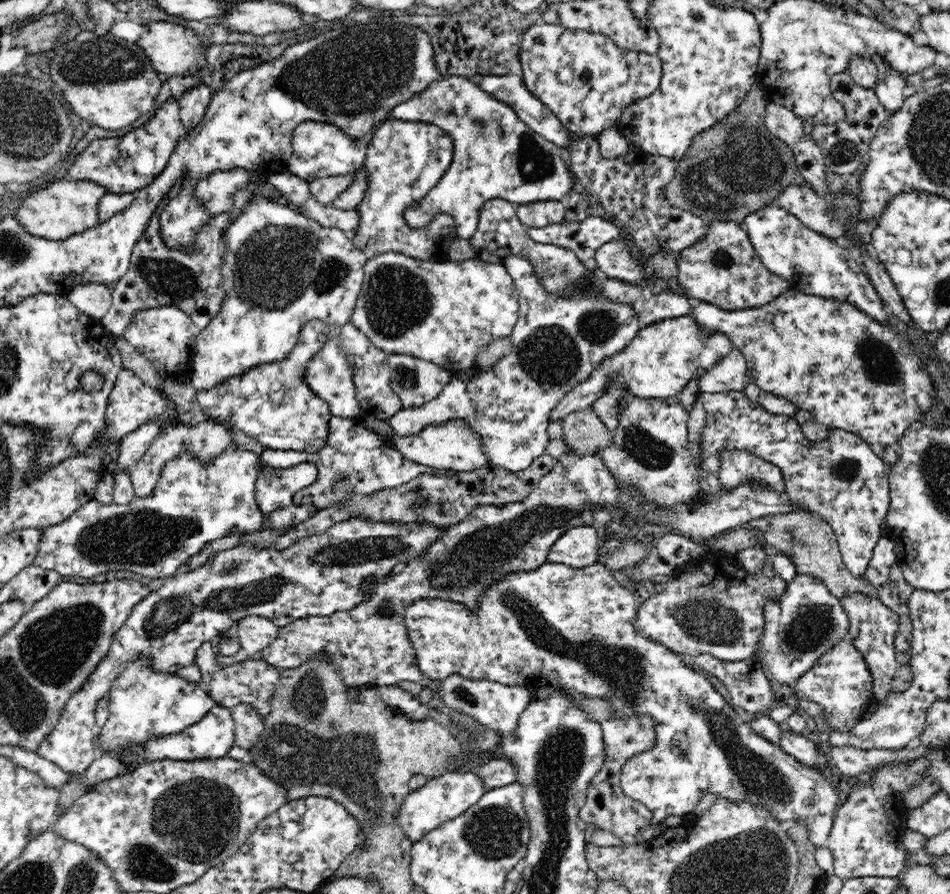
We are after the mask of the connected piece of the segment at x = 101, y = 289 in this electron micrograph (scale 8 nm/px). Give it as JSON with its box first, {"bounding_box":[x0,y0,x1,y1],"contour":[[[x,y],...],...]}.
{"bounding_box":[65,283,111,319],"contour":[[[88,283],[76,285],[65,295],[83,313],[101,319],[111,307],[111,294],[105,284]]]}

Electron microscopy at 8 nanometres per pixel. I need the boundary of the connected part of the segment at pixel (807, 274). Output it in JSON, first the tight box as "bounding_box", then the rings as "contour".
{"bounding_box":[743,203,888,323],"contour":[[[774,203],[748,215],[743,224],[756,254],[765,267],[771,274],[786,279],[790,289],[849,302],[876,322],[888,323],[888,309],[885,302],[880,298],[870,279],[862,272],[858,264],[860,256],[854,248],[848,250],[839,246],[834,239],[804,226],[799,218]]]}

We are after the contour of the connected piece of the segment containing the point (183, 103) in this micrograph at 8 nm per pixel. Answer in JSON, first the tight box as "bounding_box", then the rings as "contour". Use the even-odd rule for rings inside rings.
{"bounding_box":[180,84,212,132],"contour":[[[204,84],[191,88],[180,97],[180,120],[182,126],[186,127],[186,132],[203,119],[212,99],[212,89]]]}

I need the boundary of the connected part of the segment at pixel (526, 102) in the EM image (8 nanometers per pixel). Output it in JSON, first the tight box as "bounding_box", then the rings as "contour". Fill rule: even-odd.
{"bounding_box":[471,75,571,148],"contour":[[[474,75],[471,76],[471,81],[484,89],[488,94],[495,97],[496,100],[505,102],[510,108],[516,111],[516,114],[534,131],[540,136],[548,139],[550,142],[558,145],[559,147],[566,148],[571,143],[570,131],[564,128],[561,120],[548,108],[544,103],[540,102],[536,96],[532,95],[532,92],[528,91],[528,88],[524,86],[521,76],[516,75],[504,75],[504,76],[492,76],[492,75]]]}

